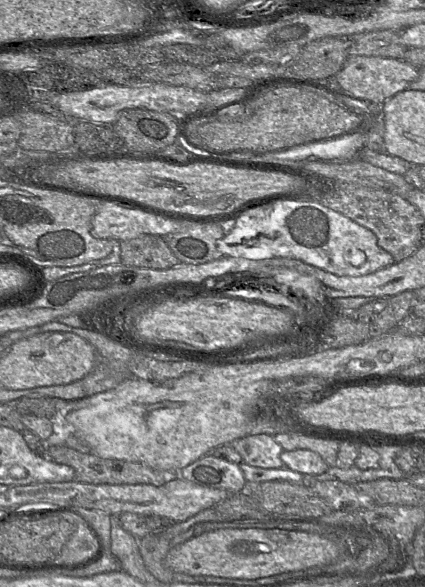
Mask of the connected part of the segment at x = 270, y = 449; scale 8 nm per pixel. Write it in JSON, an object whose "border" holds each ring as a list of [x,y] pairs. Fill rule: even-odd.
{"border":[[[269,434],[246,435],[230,443],[243,462],[261,468],[282,468],[283,447]]]}

